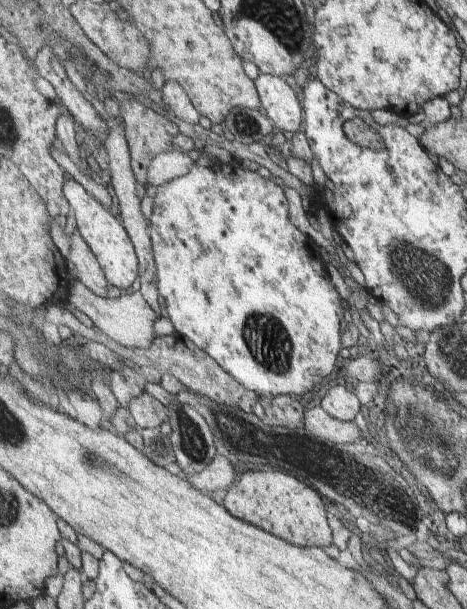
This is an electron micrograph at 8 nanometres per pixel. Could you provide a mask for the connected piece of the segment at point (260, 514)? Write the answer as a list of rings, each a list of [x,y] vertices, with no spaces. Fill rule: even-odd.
[[[280,470],[241,474],[225,496],[225,508],[239,520],[250,522],[291,544],[306,547],[332,546],[334,537],[326,504],[310,484]]]

